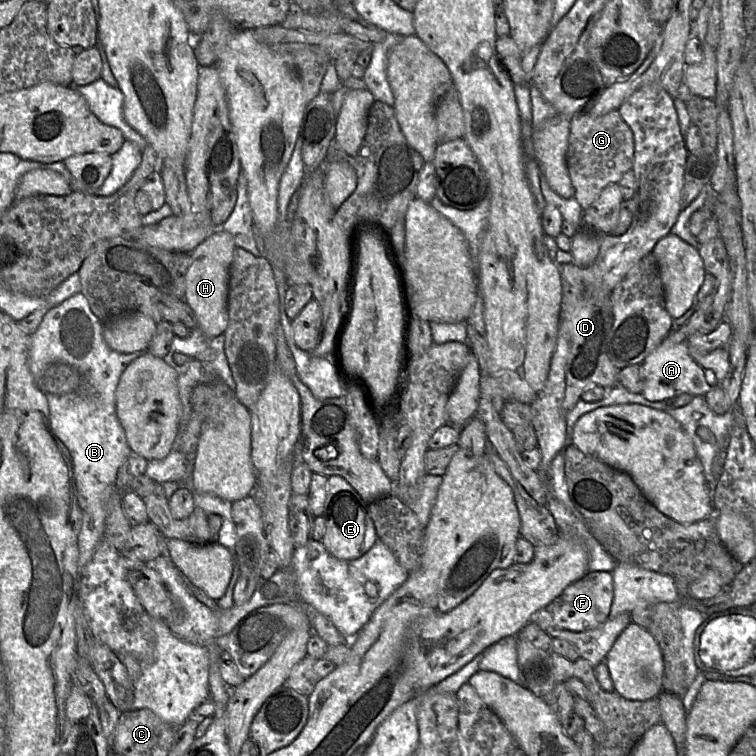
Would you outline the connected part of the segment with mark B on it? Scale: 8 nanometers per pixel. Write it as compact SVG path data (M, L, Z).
M81 293L50 308L29 338L29 368L37 383L47 367L57 362L76 367L91 383L90 389L76 393L46 394L53 432L71 460L82 513L78 574L90 562L103 539L107 500L115 489L119 468L133 454L116 415L115 391L125 368L143 353L123 354L109 348L103 338L103 323L91 311Z

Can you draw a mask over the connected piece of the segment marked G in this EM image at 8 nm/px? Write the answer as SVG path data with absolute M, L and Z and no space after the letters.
M618 110L599 117L583 113L570 119L567 168L575 189L573 197L583 210L590 207L607 186L618 184L622 176L632 169L633 162L633 133Z

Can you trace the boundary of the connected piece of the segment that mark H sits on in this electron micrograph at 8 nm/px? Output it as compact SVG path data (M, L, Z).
M219 228L190 253L184 300L192 309L198 328L207 338L224 334L228 325L228 276L235 248L233 236Z

